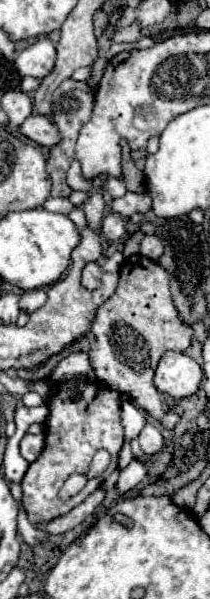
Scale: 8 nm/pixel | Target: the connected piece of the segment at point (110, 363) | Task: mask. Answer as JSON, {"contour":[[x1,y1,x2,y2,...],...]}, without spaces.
{"contour":[[134,255,130,259,126,259,120,267,120,285,116,289,116,293,98,309,98,315,94,319,92,331,90,331,90,339,92,339,92,367,96,373,96,379,104,385,108,385,110,389,116,389,120,393,128,393,132,403,136,407,142,407,152,419,156,419,158,423,162,423,164,429,174,429,179,422,180,417,168,412,162,405,162,393,152,385,152,377,156,371,156,365,160,361,160,357,168,351,168,349,180,349,180,353,184,353,194,337,194,329,192,325,184,323,178,315,178,309,170,297,170,289,168,289,168,273,152,259,142,257,142,255]]}

